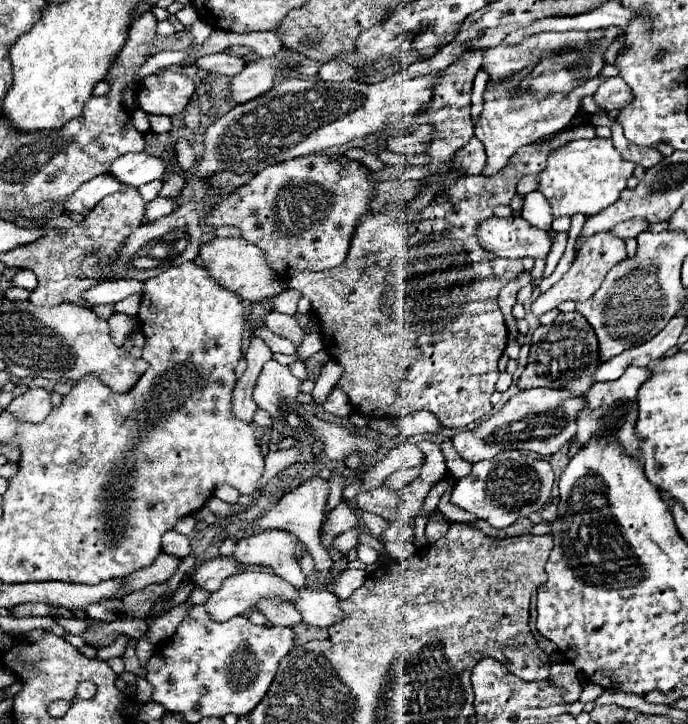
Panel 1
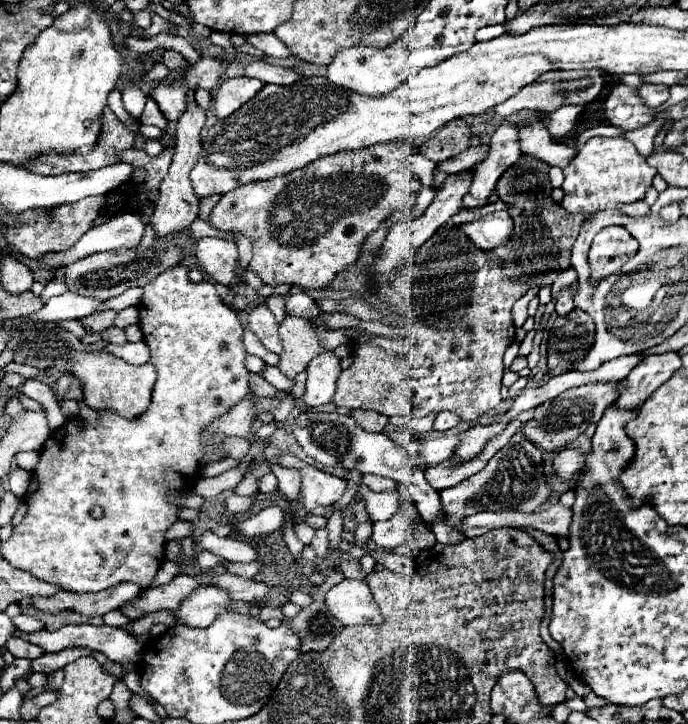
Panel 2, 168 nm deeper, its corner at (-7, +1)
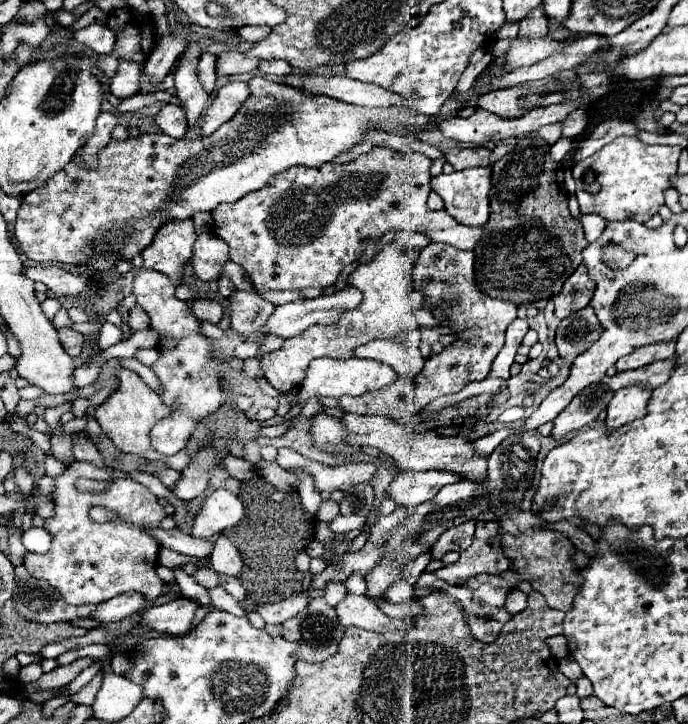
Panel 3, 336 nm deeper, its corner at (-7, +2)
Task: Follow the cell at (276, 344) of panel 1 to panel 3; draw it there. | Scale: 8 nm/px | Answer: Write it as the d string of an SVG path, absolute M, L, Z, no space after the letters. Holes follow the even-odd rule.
M236 290L230 296L230 320L232 320L232 328L236 332L240 332L242 338L252 338L252 334L256 334L256 330L260 330L260 326L264 326L264 322L270 318L272 310L274 310L274 304L264 300L256 290Z

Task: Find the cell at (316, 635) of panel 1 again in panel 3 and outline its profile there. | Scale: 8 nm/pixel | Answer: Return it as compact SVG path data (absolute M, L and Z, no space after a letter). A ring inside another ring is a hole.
M322 596L310 600L310 604L306 606L306 610L302 614L298 614L292 620L286 620L282 624L282 636L286 640L292 640L298 644L294 658L304 660L304 662L312 662L312 664L324 662L326 658L334 656L338 652L338 642L340 642L342 634L344 634L344 626L338 622L336 610L330 608Z

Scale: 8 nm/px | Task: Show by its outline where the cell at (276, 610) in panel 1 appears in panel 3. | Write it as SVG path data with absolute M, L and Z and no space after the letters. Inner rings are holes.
M198 568L198 572L192 578L194 578L194 582L198 582L204 588L220 586L220 574L216 574L214 570L208 570L208 568Z

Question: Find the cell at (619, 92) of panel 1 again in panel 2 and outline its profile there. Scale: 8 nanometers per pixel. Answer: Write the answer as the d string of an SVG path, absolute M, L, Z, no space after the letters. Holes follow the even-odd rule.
M640 85L636 87L638 97L648 105L648 107L660 107L668 99L668 87L666 85Z

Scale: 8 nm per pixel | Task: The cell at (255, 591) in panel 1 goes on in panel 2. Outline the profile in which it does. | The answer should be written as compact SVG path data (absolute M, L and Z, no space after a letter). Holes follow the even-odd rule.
M204 585L196 595L190 595L180 609L176 611L176 617L182 625L188 627L208 627L218 617L220 611L230 611L232 599L226 589L220 589L216 585Z

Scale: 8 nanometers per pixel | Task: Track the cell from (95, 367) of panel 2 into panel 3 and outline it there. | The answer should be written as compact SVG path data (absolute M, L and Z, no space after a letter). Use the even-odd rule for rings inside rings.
M120 370L118 374L120 386L118 390L102 404L96 408L96 420L102 428L102 432L114 442L114 446L126 454L136 454L142 456L146 460L156 460L160 458L160 454L156 450L152 450L150 446L150 430L158 420L164 420L170 416L170 408L162 402L162 398L158 394L154 394L144 380L130 370Z

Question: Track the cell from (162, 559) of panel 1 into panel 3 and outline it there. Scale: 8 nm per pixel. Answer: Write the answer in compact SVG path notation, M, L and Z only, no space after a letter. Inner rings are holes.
M18 564L16 568L16 580L14 580L14 594L12 602L18 614L22 614L26 620L32 622L70 622L76 618L88 618L94 606L70 606L66 604L52 586L48 586L44 580L36 580L30 576L30 572L24 568L24 564Z

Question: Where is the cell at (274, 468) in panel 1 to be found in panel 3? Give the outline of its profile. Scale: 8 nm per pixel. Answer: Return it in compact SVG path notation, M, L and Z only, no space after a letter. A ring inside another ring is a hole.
M218 488L208 494L200 514L194 518L192 534L196 538L210 538L226 528L236 526L244 518L242 502L226 488Z

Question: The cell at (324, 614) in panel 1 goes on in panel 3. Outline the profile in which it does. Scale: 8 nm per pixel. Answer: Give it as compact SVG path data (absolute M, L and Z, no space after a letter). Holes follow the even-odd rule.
M346 594L346 598L336 606L338 620L344 626L358 626L362 630L370 632L388 632L388 630L408 630L406 620L394 620L388 618L376 602L372 602L368 596L356 596Z

